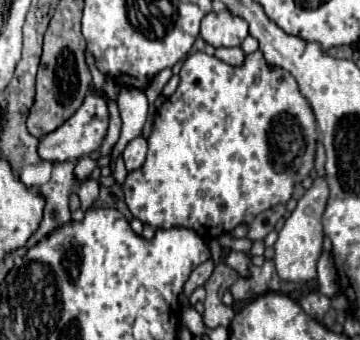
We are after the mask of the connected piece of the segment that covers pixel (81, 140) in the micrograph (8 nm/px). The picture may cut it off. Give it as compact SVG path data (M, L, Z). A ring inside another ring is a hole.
M89 93L83 101L83 105L79 107L79 111L75 111L75 115L71 119L67 119L59 129L55 129L53 133L45 135L39 143L39 157L43 161L75 161L83 155L89 155L93 151L97 151L107 135L107 125L109 125L109 111L107 111L107 103L101 95L97 93Z

